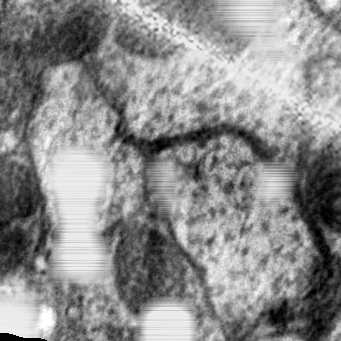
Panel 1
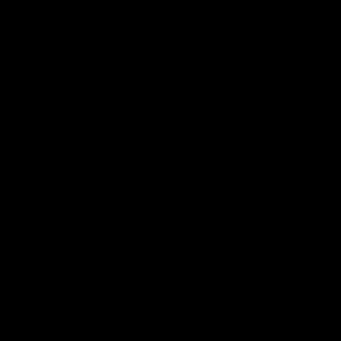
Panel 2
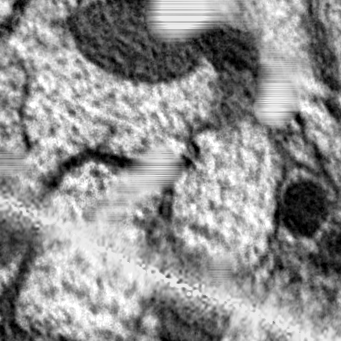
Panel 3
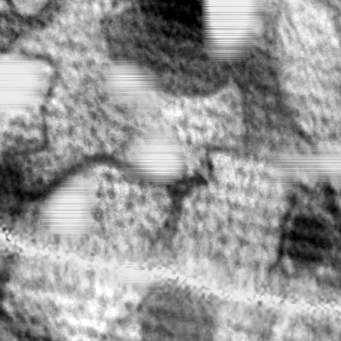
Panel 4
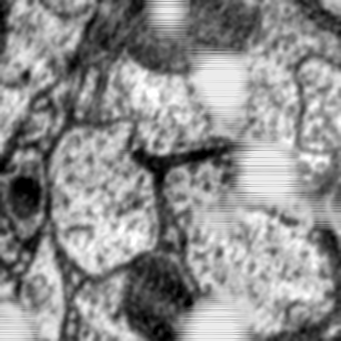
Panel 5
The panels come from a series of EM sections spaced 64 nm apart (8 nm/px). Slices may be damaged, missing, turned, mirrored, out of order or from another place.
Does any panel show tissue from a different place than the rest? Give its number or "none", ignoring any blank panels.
none

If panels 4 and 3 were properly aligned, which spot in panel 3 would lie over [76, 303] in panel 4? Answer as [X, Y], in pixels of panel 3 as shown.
[88, 308]

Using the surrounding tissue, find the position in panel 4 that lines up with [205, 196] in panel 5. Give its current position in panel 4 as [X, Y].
[127, 213]

